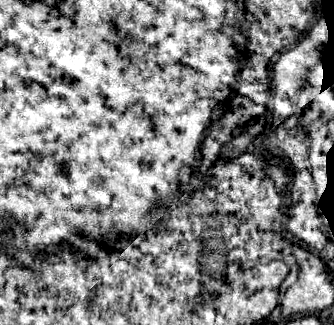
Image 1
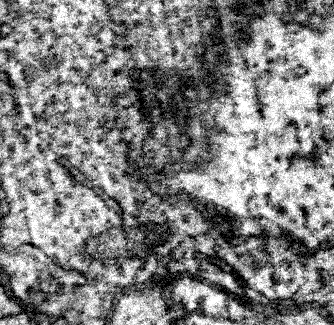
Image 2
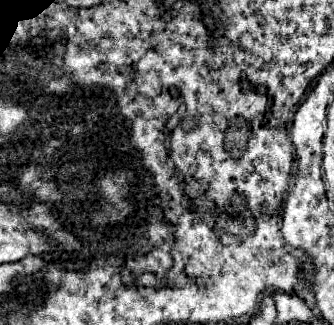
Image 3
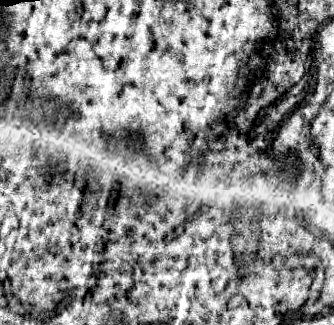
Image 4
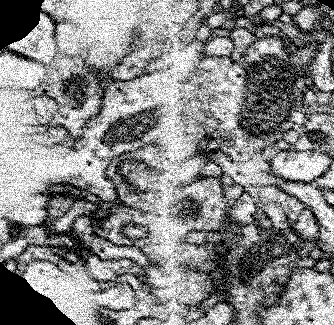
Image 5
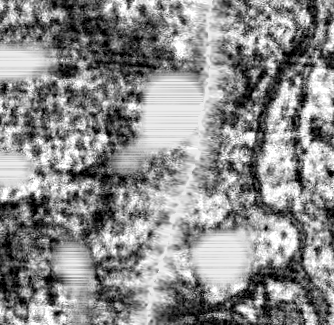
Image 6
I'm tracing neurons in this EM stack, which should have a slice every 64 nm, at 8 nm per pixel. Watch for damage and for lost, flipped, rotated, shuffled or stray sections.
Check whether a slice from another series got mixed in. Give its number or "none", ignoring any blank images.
5

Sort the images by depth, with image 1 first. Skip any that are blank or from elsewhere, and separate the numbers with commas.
1, 4, 2, 6, 3

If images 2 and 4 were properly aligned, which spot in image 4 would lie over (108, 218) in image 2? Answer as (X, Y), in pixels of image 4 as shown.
(219, 219)

